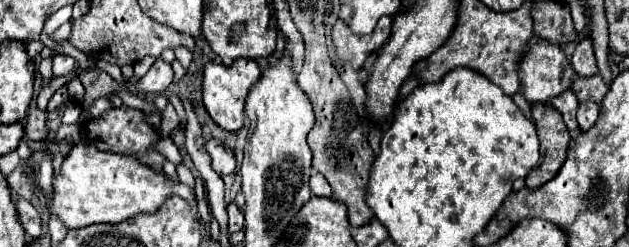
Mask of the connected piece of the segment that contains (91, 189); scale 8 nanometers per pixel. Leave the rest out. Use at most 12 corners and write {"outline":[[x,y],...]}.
{"outline":[[74,143],[54,173],[68,229],[154,213],[192,187],[130,155]]}

